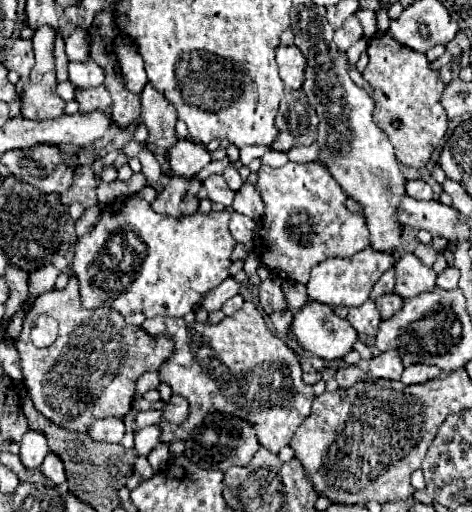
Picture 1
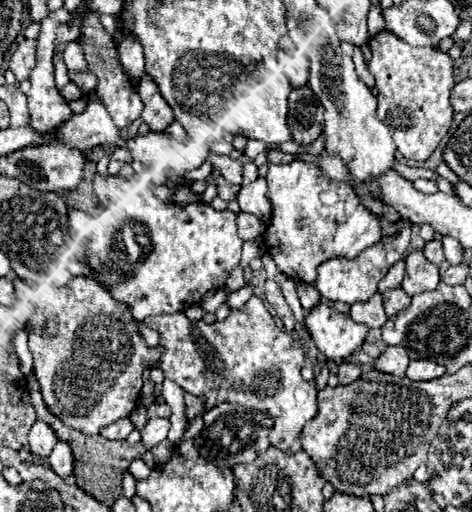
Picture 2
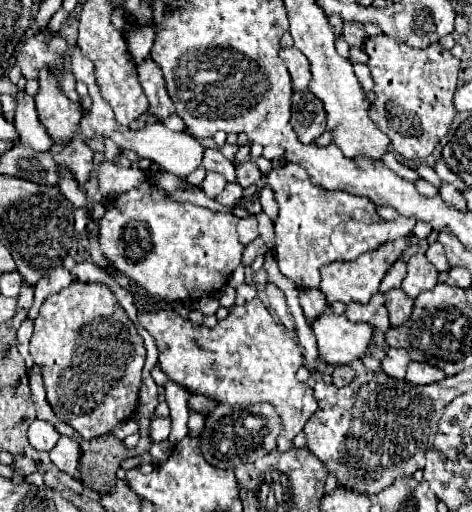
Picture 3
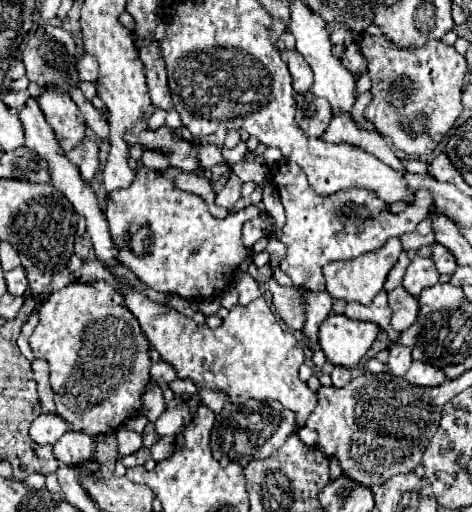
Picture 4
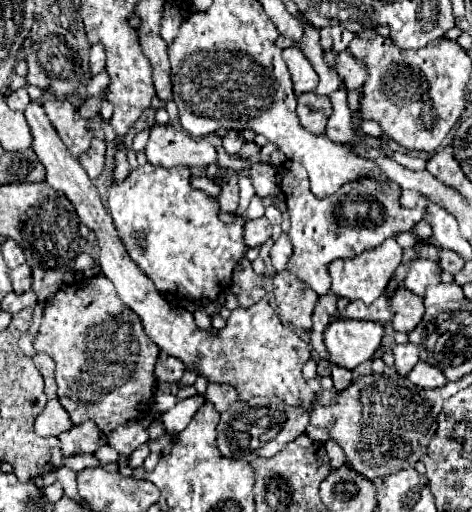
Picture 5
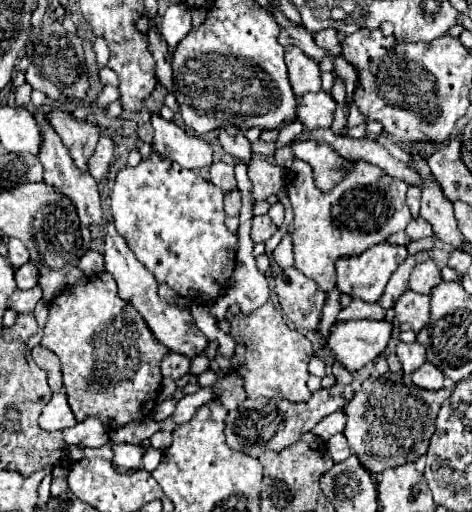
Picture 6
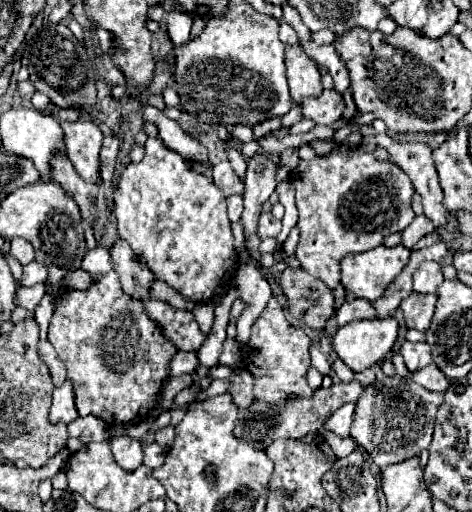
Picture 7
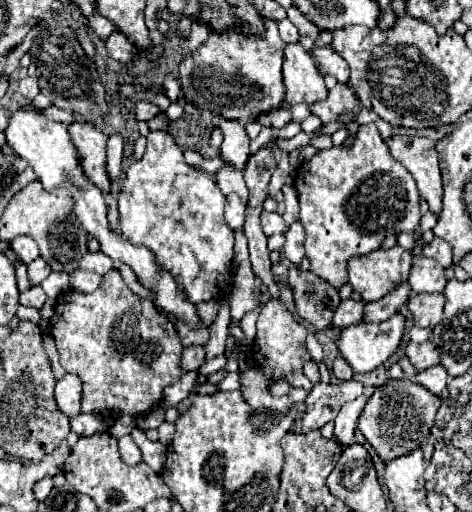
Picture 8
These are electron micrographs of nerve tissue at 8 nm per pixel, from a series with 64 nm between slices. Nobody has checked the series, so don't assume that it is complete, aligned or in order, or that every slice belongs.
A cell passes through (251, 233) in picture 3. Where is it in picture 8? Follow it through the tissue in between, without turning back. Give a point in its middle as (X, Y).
(273, 223)

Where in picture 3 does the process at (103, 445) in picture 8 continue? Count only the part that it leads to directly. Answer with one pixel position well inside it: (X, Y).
(124, 503)

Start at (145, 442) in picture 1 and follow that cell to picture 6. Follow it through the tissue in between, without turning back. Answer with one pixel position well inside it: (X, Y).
(186, 408)

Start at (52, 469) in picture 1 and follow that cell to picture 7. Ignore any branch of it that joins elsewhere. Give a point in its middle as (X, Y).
(89, 430)

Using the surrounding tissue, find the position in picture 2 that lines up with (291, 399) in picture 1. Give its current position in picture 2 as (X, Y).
(294, 396)

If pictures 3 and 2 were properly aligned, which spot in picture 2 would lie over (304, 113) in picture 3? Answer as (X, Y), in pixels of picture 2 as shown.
(306, 110)

